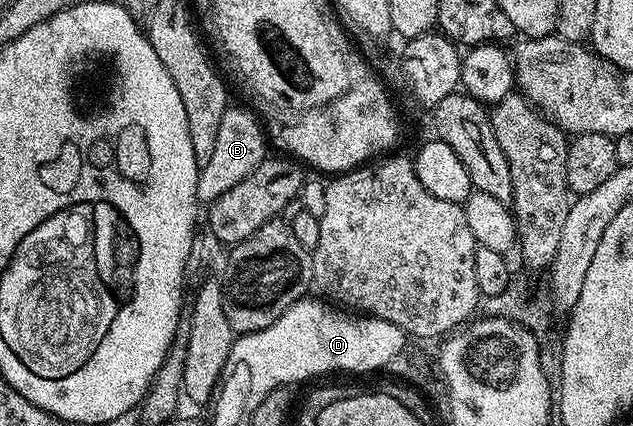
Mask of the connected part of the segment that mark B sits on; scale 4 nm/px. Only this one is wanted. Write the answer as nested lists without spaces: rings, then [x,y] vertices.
[[[230,108],[222,116],[222,124],[218,124],[218,137],[214,143],[214,152],[210,161],[200,167],[198,184],[196,185],[196,197],[201,203],[211,204],[222,196],[222,192],[230,192],[234,184],[246,180],[258,164],[262,164],[266,157],[266,130],[254,115],[248,110],[236,110]]]

